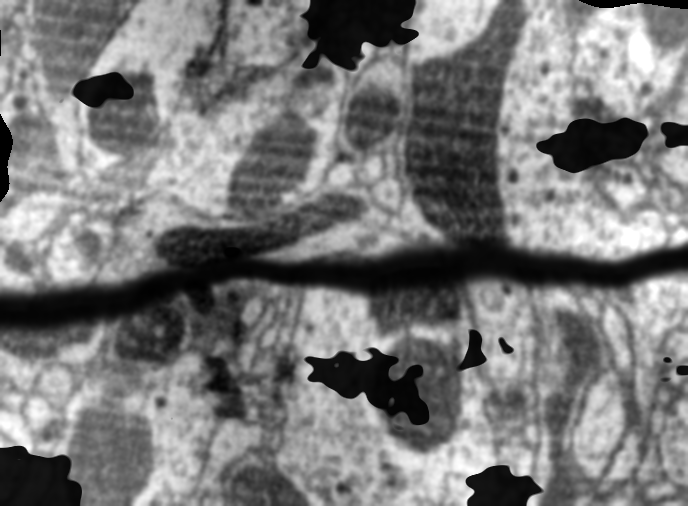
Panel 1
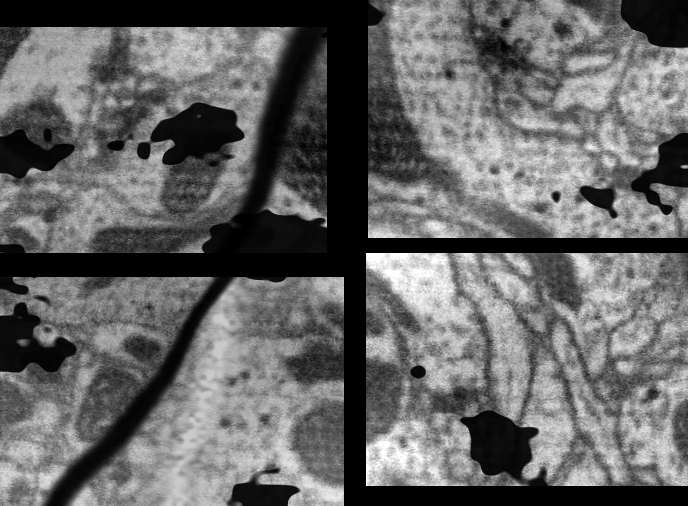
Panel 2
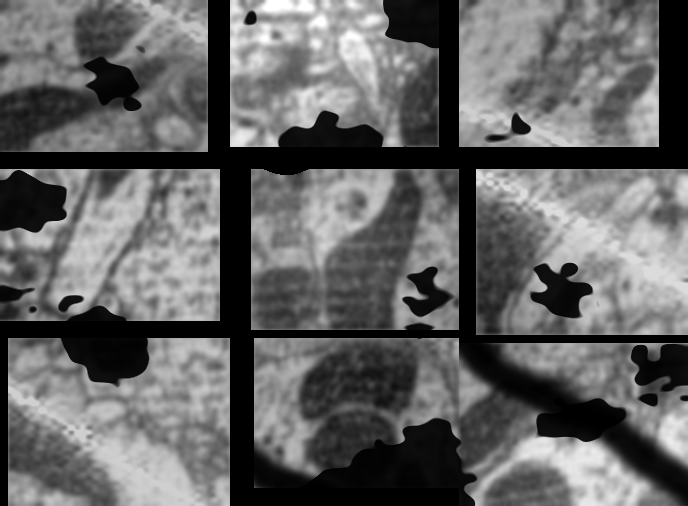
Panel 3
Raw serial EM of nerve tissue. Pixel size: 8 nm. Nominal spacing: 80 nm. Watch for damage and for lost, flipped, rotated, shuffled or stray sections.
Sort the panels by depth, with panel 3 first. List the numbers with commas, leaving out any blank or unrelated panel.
3, 1, 2

